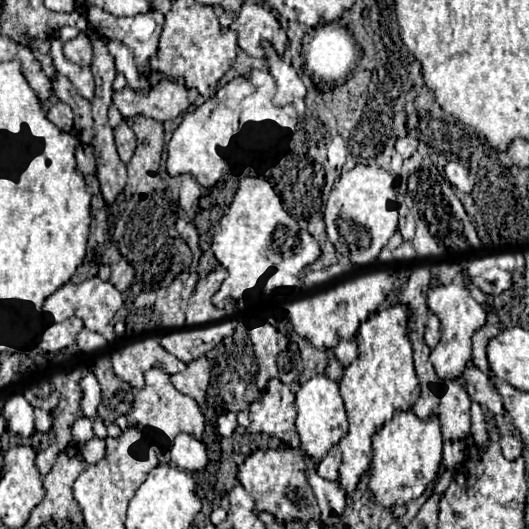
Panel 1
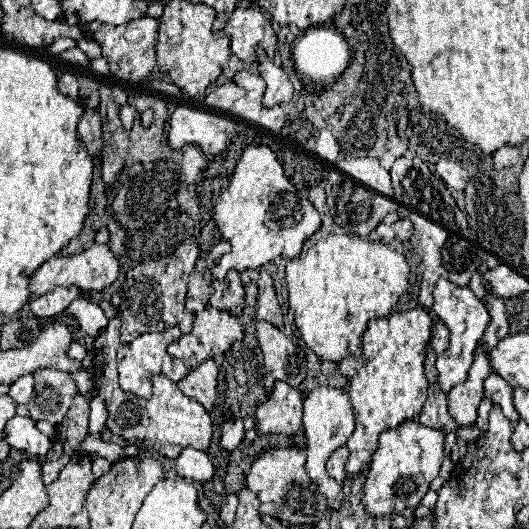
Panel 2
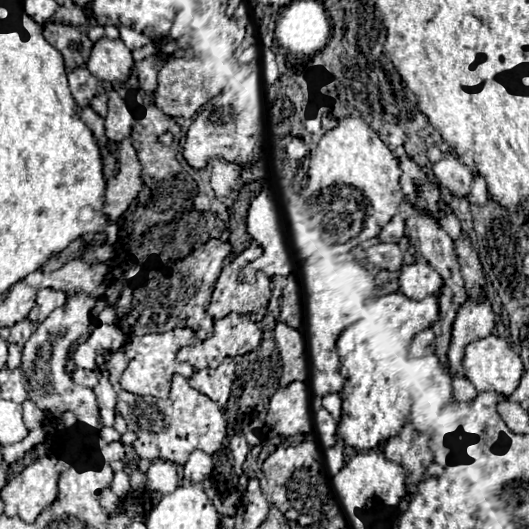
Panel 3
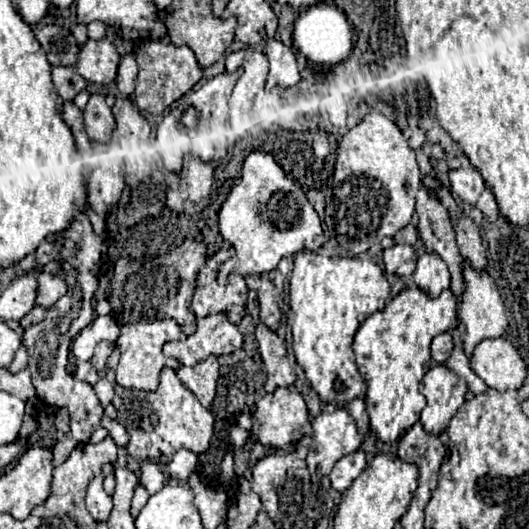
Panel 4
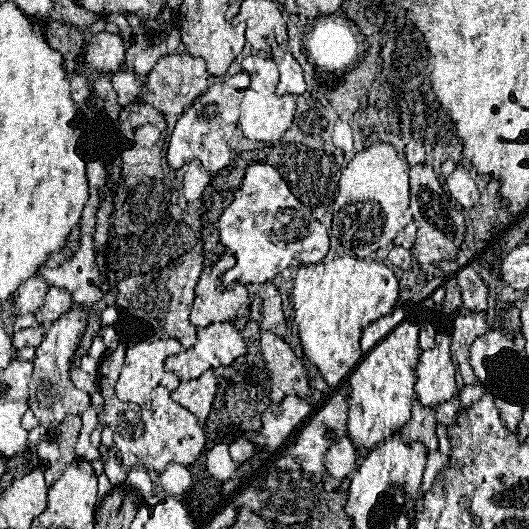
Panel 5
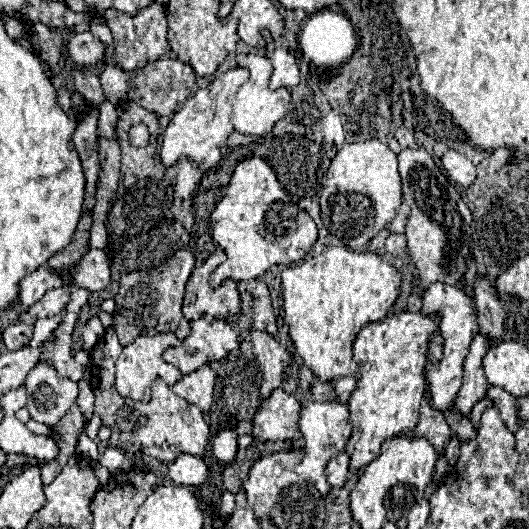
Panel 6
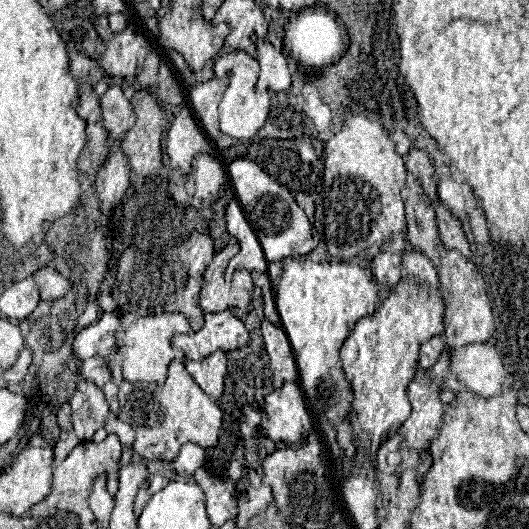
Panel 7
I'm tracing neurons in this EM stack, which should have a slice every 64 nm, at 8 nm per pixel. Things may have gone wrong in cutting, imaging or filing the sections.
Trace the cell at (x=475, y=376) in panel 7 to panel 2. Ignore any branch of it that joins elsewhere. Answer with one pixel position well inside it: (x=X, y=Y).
(x=525, y=363)

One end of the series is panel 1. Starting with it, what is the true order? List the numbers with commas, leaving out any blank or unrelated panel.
1, 2, 6, 5, 3, 4, 7

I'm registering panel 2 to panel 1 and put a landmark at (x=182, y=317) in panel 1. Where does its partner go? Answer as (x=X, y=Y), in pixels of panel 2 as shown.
(x=182, y=292)

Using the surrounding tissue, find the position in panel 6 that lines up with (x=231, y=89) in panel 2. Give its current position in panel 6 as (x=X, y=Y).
(x=238, y=73)

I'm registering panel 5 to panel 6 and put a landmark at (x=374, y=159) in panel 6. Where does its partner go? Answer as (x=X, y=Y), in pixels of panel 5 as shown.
(x=383, y=174)

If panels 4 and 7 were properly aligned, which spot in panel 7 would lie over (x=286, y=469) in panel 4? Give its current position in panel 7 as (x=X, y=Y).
(x=298, y=463)

